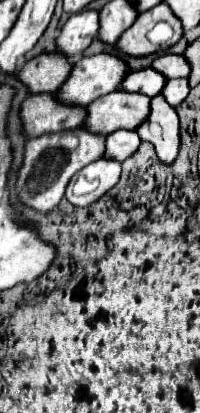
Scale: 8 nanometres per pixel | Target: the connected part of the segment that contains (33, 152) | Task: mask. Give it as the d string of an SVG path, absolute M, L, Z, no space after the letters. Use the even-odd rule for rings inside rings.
M84 126L78 130L68 130L68 132L52 132L48 136L38 136L28 140L26 152L24 152L24 164L18 172L18 182L16 182L16 194L20 204L26 204L30 208L36 208L40 212L50 212L52 208L58 206L58 202L64 198L66 184L70 178L100 158L104 154L104 140L106 136L94 134L86 130ZM62 134L74 134L76 136L76 146L74 148L64 148L62 144Z

